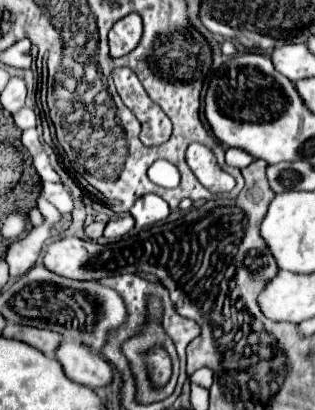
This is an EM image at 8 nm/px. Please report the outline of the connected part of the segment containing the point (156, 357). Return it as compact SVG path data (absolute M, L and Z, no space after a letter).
M154 347L148 355L146 355L146 361L148 361L148 367L150 367L150 377L154 381L156 387L162 387L168 377L170 377L170 359L166 355L164 349L160 347Z

